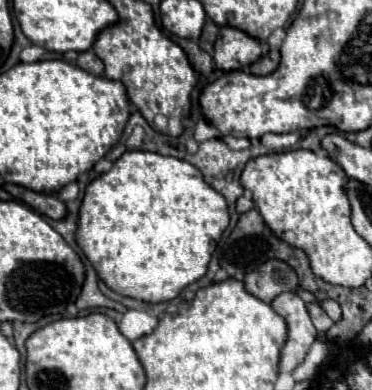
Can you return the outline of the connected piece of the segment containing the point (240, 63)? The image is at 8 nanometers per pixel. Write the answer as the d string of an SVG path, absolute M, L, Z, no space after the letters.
M223 26L219 30L219 36L215 40L215 66L219 70L231 72L231 70L241 70L253 62L257 62L263 54L263 48L257 40L247 36L245 32L237 28Z

